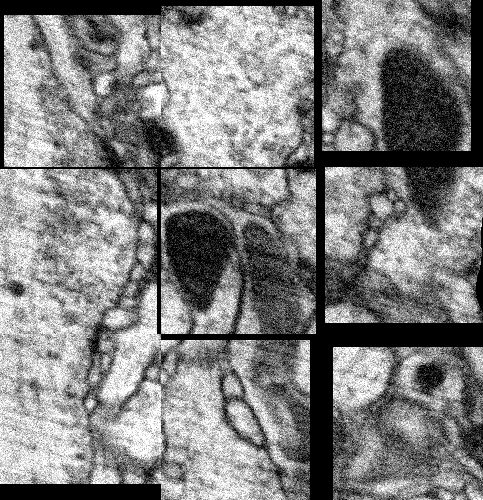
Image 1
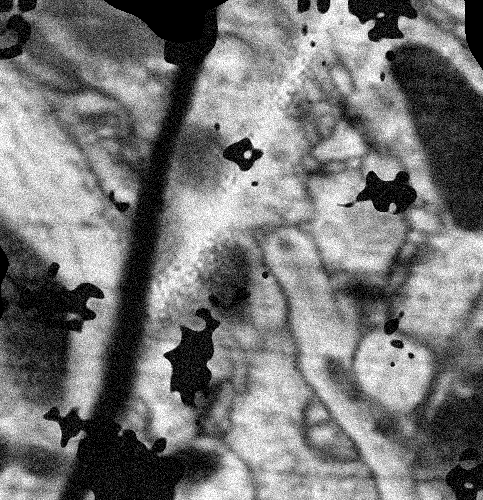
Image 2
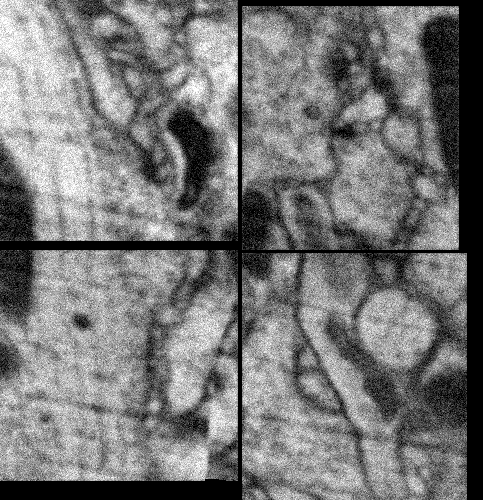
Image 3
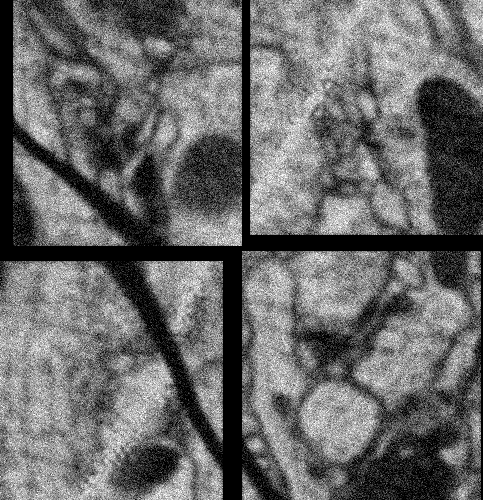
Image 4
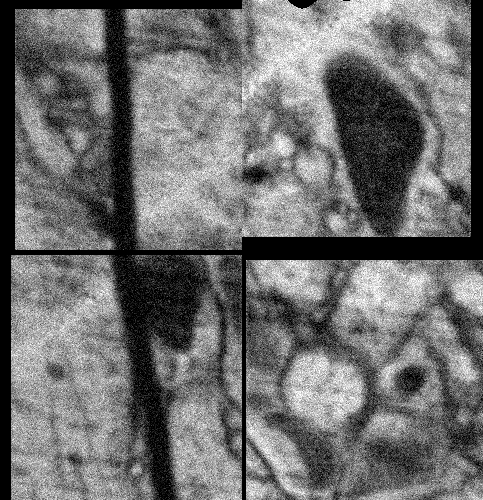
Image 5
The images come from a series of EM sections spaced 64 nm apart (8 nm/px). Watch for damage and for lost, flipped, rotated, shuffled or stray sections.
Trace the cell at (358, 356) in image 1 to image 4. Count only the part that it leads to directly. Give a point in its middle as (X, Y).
(338, 421)

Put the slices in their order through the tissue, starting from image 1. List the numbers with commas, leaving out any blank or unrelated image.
1, 5, 3, 2, 4

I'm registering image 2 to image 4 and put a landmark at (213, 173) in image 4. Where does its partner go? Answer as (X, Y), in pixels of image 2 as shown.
(198, 157)

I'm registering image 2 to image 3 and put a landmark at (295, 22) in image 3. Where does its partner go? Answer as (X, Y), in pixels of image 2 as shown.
(254, 45)

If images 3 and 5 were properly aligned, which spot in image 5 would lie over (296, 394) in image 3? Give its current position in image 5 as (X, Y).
(228, 460)

